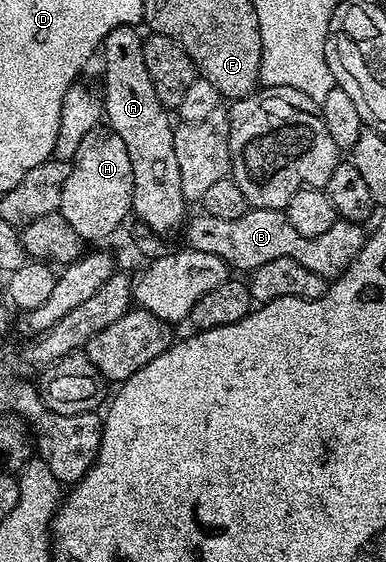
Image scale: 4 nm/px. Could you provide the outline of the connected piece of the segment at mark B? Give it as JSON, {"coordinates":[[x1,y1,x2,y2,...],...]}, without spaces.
{"coordinates":[[256,207,248,209,244,217,236,217,236,221,223,221,221,217,212,217,205,213,187,218,184,224,186,231,185,246,191,251,200,253,216,253,235,272,249,273,260,269,260,265,268,265,268,261,276,261,276,257,288,257,292,261,300,261,304,269,312,269,312,273,320,273,328,281,333,281,344,274,348,265,360,253,366,244,367,236,362,235,363,228,356,223,339,221,328,229,328,233,320,233,320,237,300,237,296,229,288,221,285,210,273,211]]}

